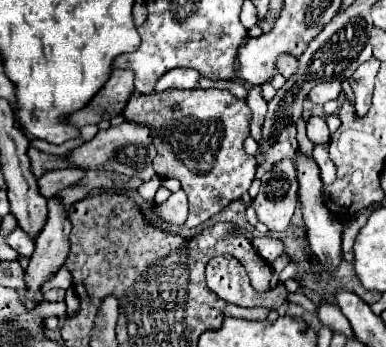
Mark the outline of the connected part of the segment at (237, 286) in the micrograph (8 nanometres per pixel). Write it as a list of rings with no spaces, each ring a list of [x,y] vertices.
[[[232,256],[212,258],[206,266],[206,280],[212,292],[216,292],[222,300],[238,306],[278,308],[282,302],[286,302],[284,284],[278,284],[272,292],[254,292],[242,264]]]

